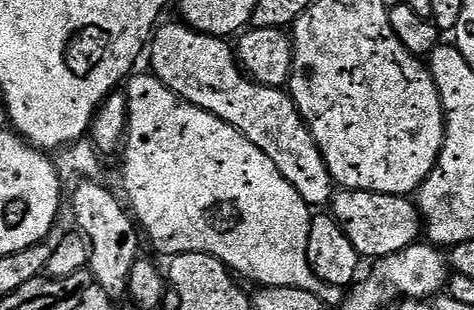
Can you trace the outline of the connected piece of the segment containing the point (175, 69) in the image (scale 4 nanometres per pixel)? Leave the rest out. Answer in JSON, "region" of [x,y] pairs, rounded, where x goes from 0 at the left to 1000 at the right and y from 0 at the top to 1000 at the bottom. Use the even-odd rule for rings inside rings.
{"region":[[[384,71],[338,74],[314,142],[316,229],[378,319],[466,381],[517,432],[517,445],[525,445],[525,458],[534,458],[534,471],[555,487],[576,535],[593,548],[650,665],[696,661],[703,584],[639,371],[597,284],[542,271],[511,229],[489,145],[485,155],[479,142],[485,139],[477,126],[409,103]]]}

